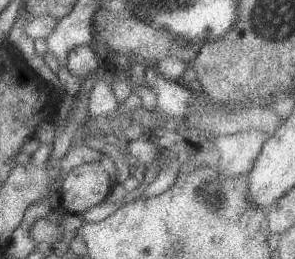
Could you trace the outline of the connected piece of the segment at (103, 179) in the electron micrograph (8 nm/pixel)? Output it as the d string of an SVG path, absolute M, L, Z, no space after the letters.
M99 161L84 163L72 168L60 189L62 207L67 214L82 215L105 201L116 185Z

